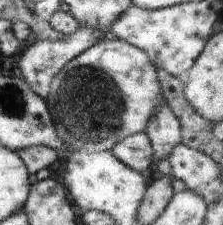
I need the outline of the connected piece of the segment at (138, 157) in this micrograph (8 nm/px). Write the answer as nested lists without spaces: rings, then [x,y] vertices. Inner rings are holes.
[[[145,131],[118,141],[111,153],[121,163],[140,174],[147,174],[153,165],[154,151]]]

